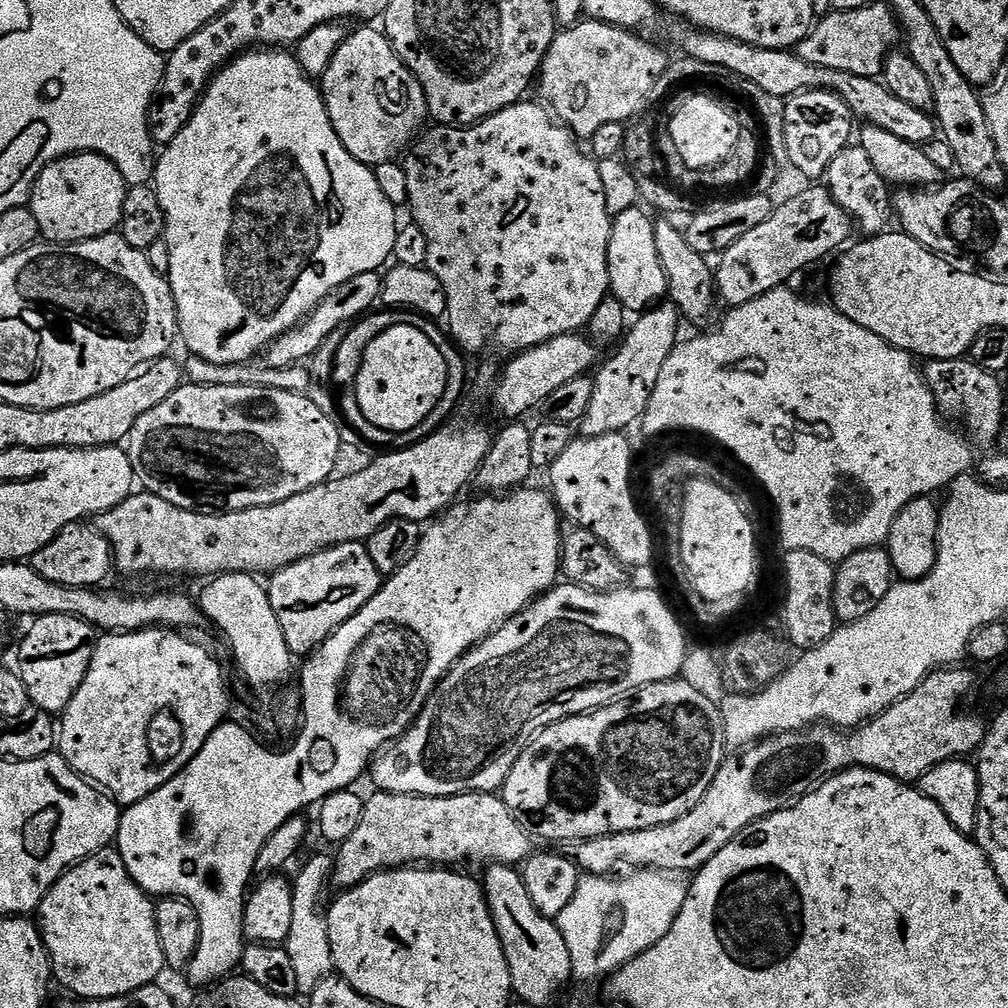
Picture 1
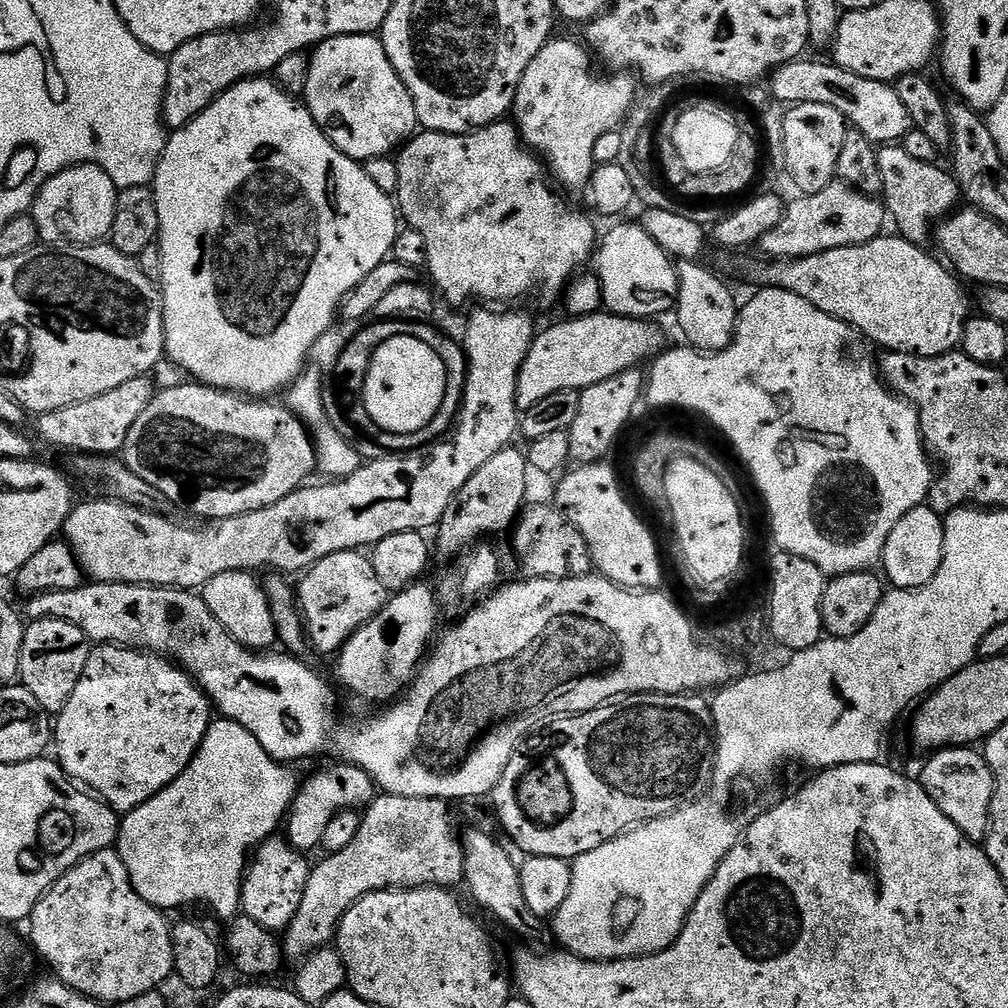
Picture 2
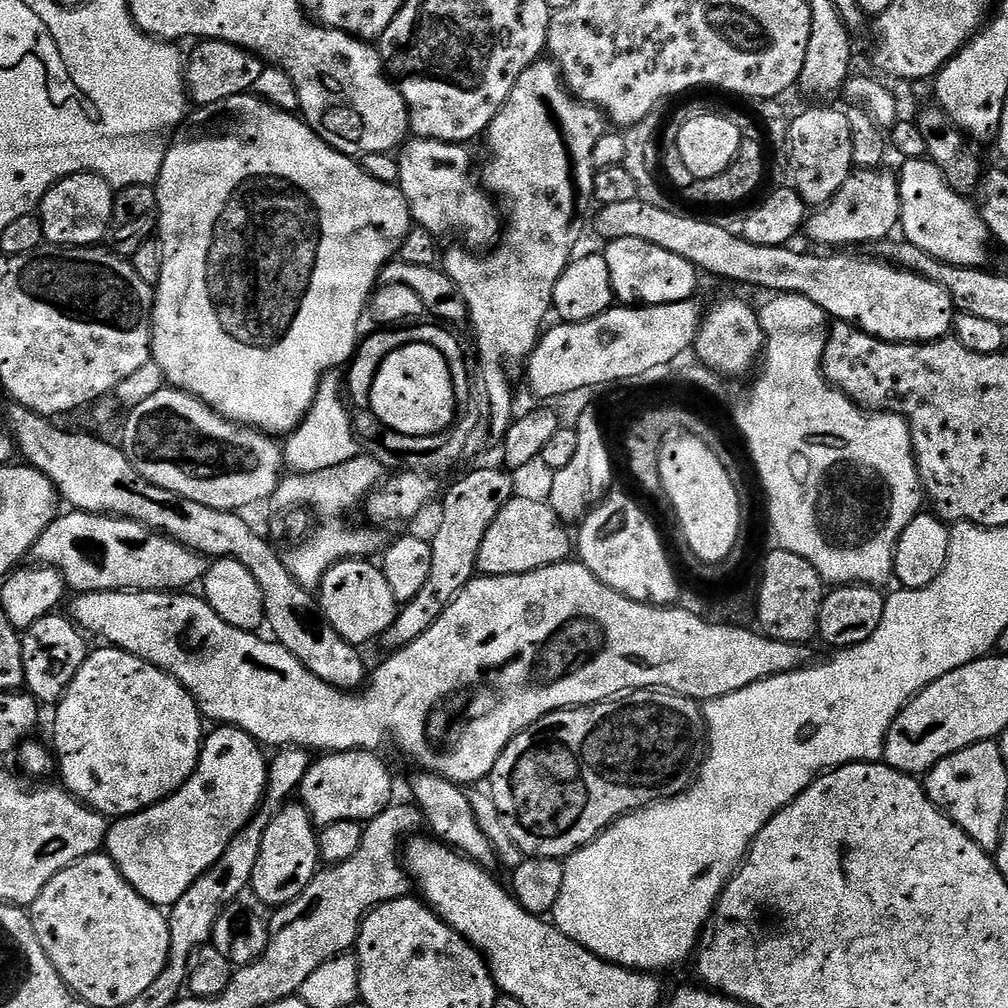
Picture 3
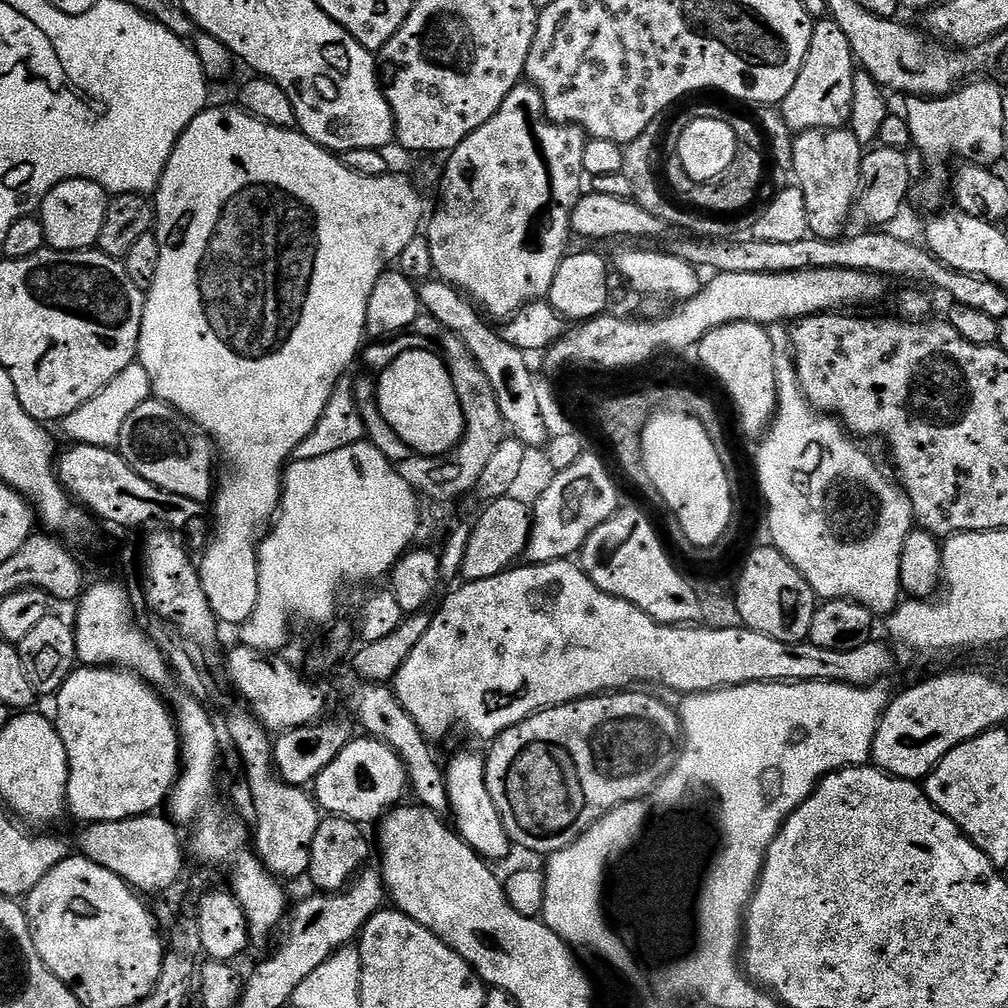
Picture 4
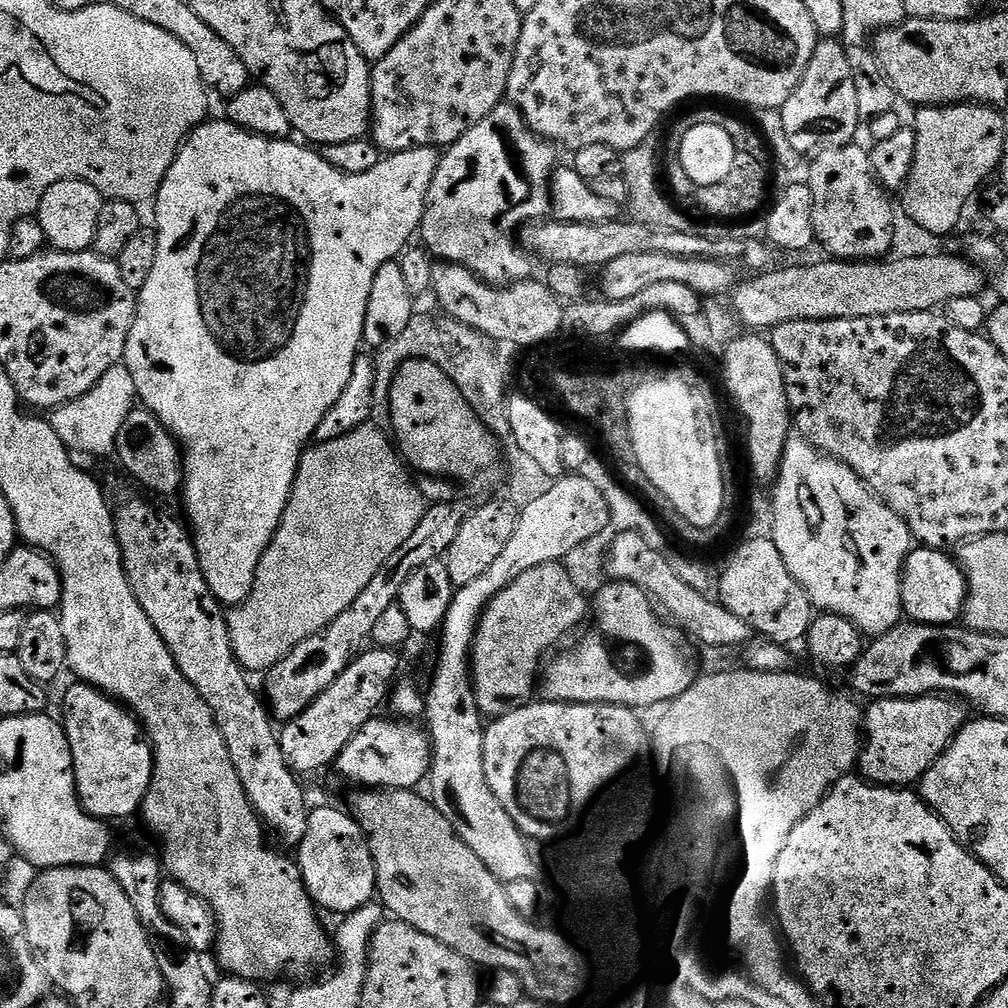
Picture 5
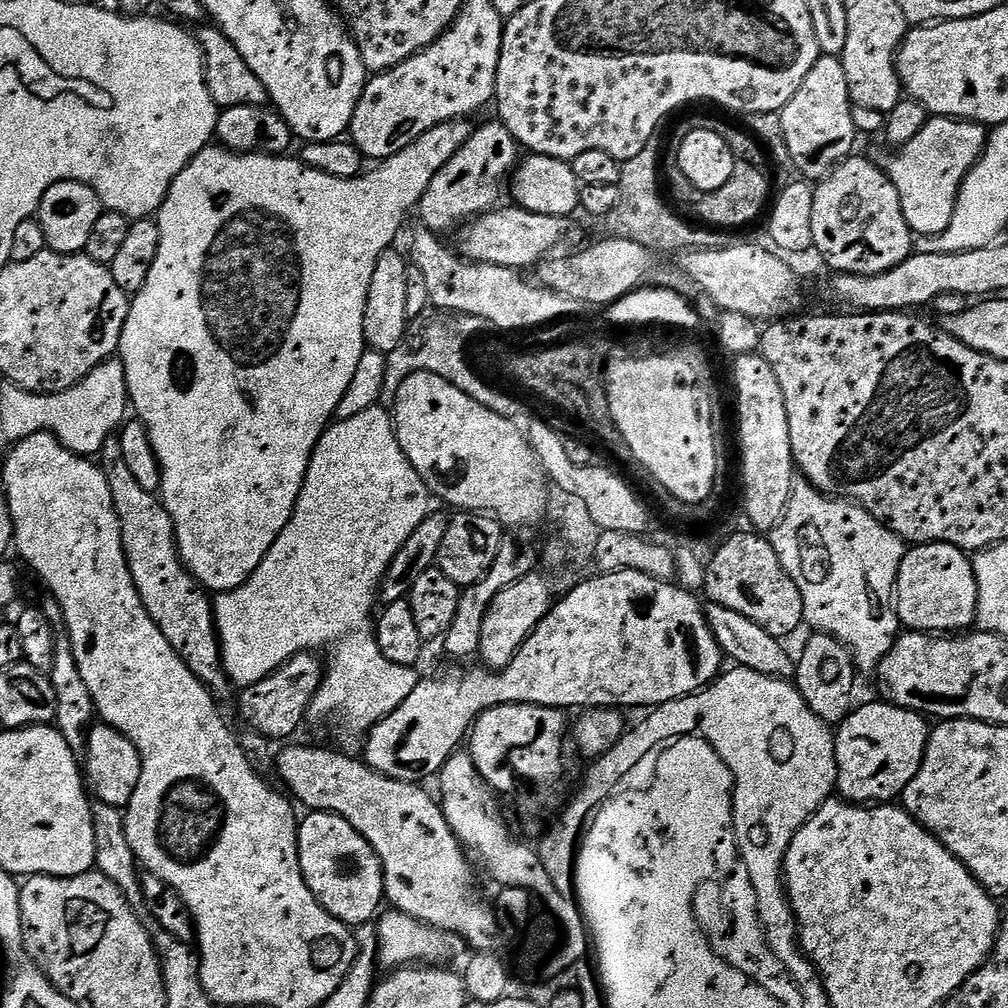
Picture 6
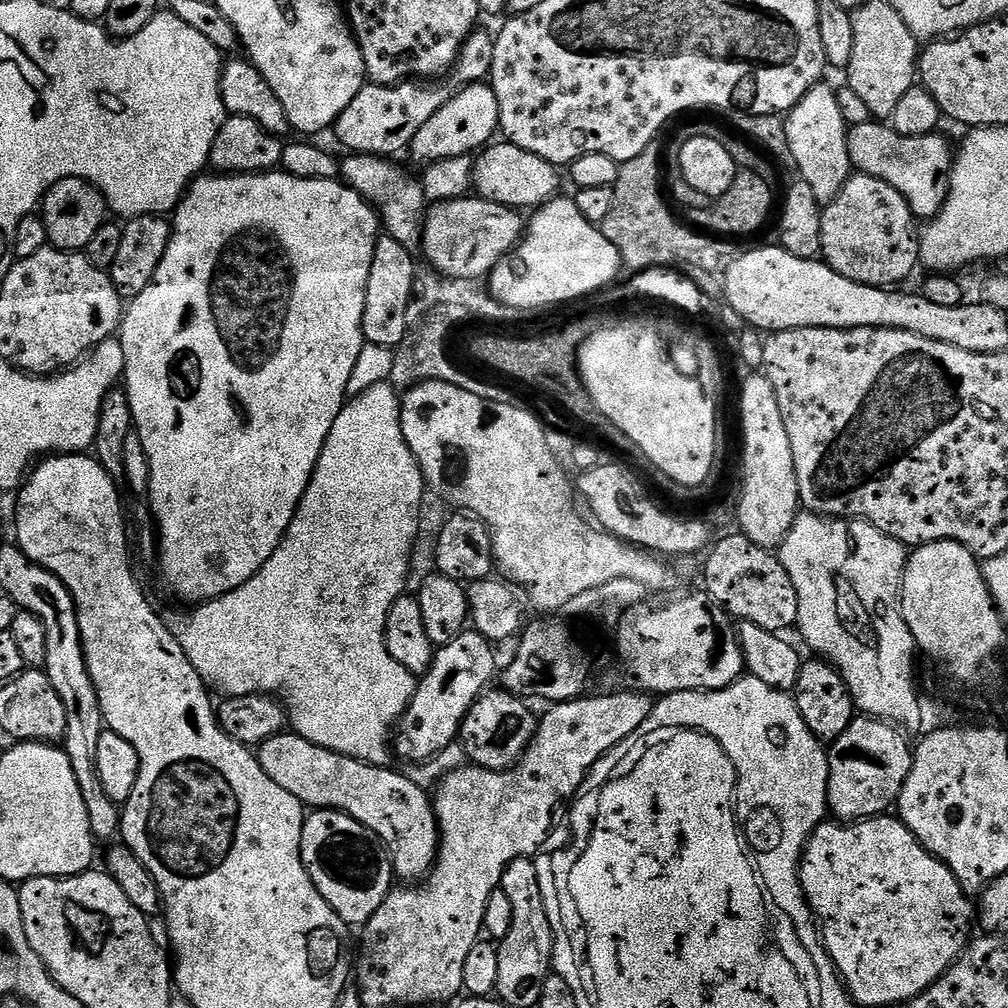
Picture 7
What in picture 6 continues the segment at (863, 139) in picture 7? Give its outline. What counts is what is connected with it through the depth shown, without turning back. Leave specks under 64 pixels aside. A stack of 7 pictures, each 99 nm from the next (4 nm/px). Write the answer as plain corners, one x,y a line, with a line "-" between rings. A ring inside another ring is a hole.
932,118
929,119
927,126
918,130
918,134
914,134
914,138
910,138
910,142
899,145
882,160
884,173
888,175
890,182
894,182
902,198
902,214
906,214
906,222
917,237
931,238
948,229
950,218
954,218
954,206
958,202
960,187
963,186
972,167
980,161
988,137
985,125
973,124
970,120

